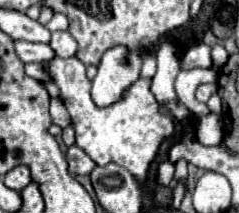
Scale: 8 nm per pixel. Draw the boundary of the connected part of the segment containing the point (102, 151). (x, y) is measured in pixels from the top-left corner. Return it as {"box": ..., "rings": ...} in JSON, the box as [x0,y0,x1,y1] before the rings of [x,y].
{"box":[45,58,175,182],"rings":[[[53,58],[47,62],[45,72],[59,88],[59,98],[65,104],[71,124],[75,130],[75,144],[85,150],[85,154],[97,164],[107,166],[109,162],[115,162],[123,168],[127,168],[139,182],[145,182],[149,164],[153,162],[159,144],[169,138],[175,130],[175,122],[167,114],[159,110],[159,104],[155,102],[153,94],[149,92],[149,80],[139,78],[129,88],[125,88],[123,98],[113,102],[107,108],[99,108],[93,104],[89,90],[91,80],[85,76],[85,64],[73,58]]]}

